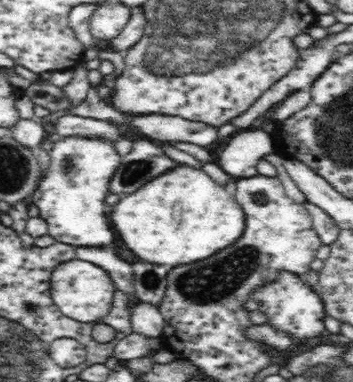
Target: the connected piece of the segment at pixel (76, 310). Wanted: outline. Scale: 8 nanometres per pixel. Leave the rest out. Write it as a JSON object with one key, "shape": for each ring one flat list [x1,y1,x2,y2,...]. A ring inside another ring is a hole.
{"shape":[[78,258,57,265,51,275,52,299,59,310,66,316,79,322,97,322,110,313,114,282,104,268,82,261]]}

